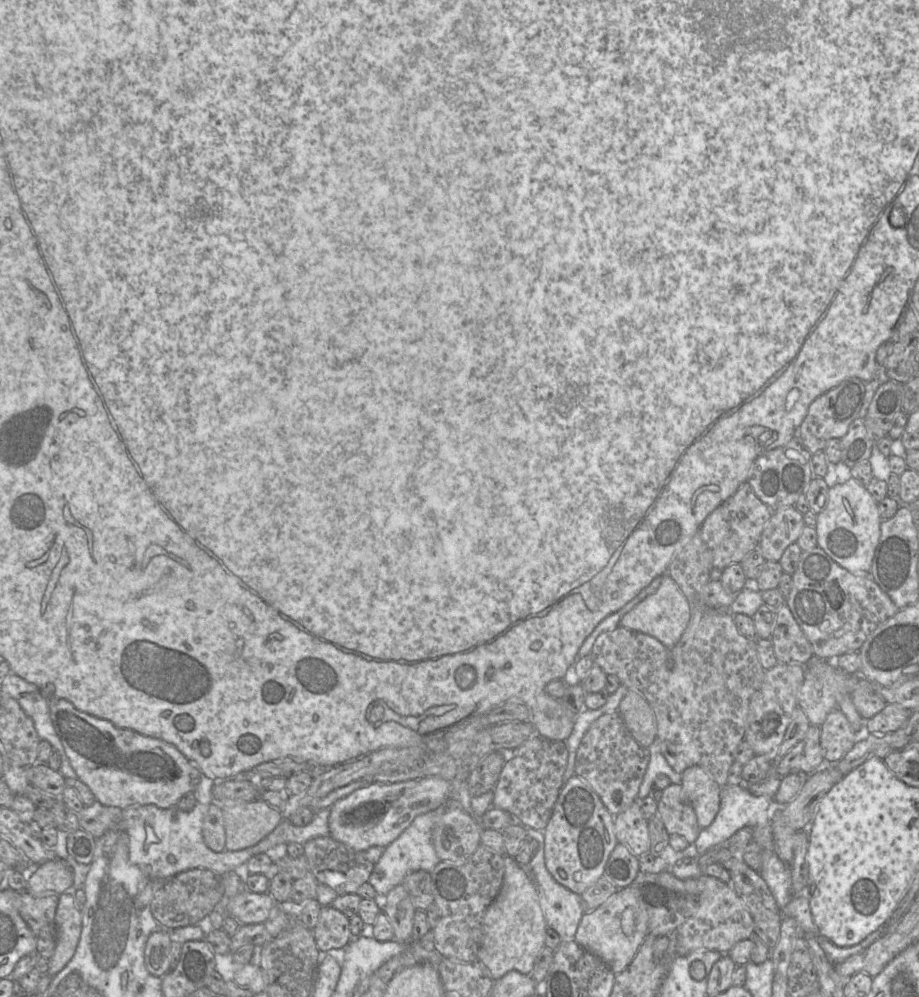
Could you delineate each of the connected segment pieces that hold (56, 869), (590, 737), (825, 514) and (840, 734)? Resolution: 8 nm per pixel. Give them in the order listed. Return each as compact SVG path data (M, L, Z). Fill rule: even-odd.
M59 858L18 870L28 876L26 891L33 896L60 895L73 885L73 872L66 860Z
M613 711L601 715L585 732L576 752L575 774L591 785L612 815L617 815L638 798L649 760L649 748L634 739L620 713Z
M854 478L829 488L826 507L817 514L817 546L852 574L871 574L874 554L881 535L878 502Z
M839 708L833 709L821 725L821 747L829 762L839 762L855 744L855 731Z

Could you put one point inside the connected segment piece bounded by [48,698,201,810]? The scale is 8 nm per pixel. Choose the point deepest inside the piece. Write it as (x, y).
(123, 768)

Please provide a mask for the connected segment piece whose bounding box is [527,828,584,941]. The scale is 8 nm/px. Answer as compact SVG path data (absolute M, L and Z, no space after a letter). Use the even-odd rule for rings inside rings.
M527 828L527 835L538 842L537 851L529 864L536 875L539 903L547 927L555 930L561 941L573 941L584 914L581 895L559 884L547 870L544 858L544 830Z

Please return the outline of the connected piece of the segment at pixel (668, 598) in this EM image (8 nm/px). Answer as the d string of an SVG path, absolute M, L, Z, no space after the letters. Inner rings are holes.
M662 575L658 589L633 607L620 620L620 626L633 631L648 634L668 648L678 643L690 620L690 605L675 583L668 575Z

